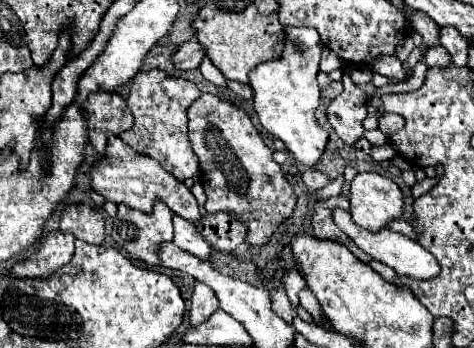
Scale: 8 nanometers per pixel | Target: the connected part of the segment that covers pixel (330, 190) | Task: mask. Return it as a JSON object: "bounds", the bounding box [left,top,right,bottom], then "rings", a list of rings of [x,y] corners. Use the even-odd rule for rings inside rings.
{"bounds":[317,174,345,198],"rings":[[[339,174],[339,176],[337,176],[335,180],[331,180],[323,190],[317,190],[319,198],[327,198],[327,196],[337,196],[337,194],[341,194],[343,182],[345,182],[345,178],[343,178],[343,174]]]}

